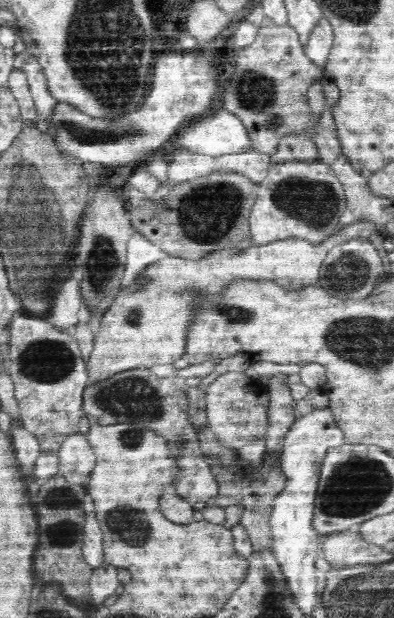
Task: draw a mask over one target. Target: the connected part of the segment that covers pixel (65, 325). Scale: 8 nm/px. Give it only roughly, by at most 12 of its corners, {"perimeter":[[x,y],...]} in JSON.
{"perimeter":[[70,275],[58,289],[47,318],[70,335],[78,323],[81,293]]}

